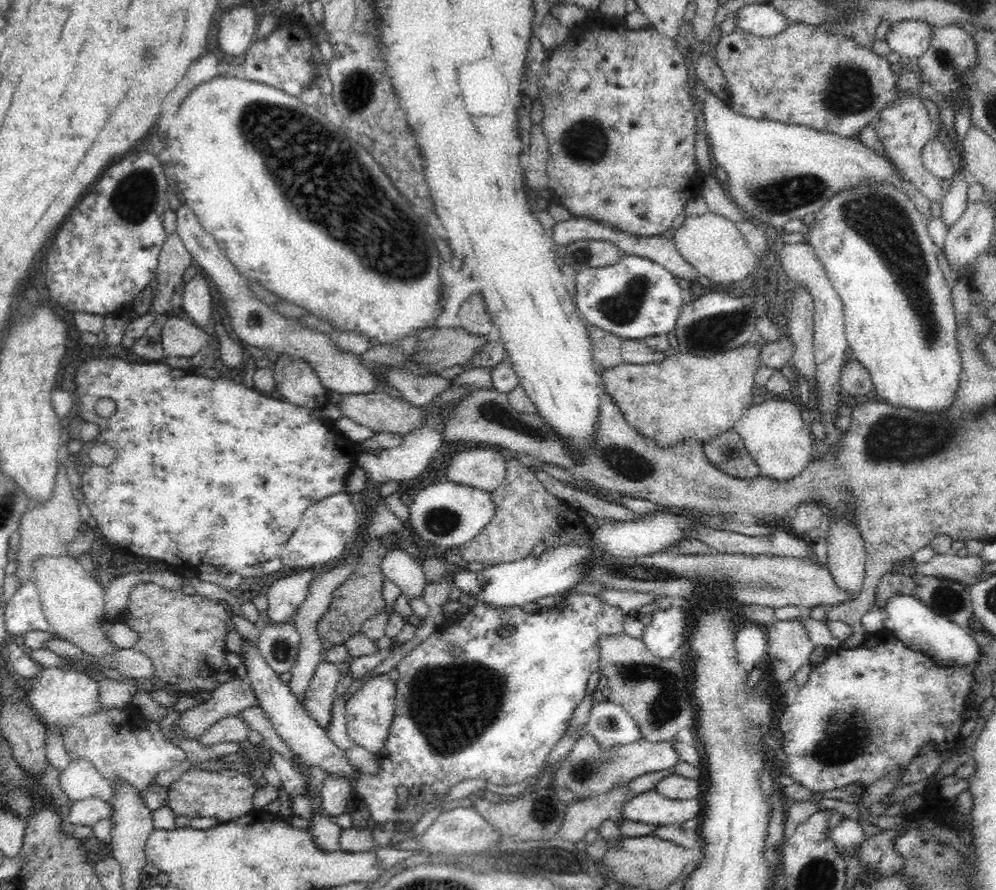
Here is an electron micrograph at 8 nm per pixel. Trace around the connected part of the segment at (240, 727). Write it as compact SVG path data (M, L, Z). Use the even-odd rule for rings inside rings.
M230 715L215 722L208 730L197 738L200 741L200 747L213 747L220 743L240 743L248 738L248 726L238 715Z

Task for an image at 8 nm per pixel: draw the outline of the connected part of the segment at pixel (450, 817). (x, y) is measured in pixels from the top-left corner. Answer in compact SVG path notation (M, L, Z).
M459 803L453 805L450 811L444 813L424 832L420 840L410 838L405 842L391 846L398 851L425 850L427 854L472 854L486 851L501 841L499 835L490 827L490 823L482 819L474 808L473 803Z

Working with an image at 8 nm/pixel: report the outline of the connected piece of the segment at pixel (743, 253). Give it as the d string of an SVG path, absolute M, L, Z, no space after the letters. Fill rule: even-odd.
M706 212L699 217L687 218L676 230L673 239L682 259L694 267L698 276L705 276L717 285L730 285L750 276L757 281L760 260L749 250L746 239L740 235L734 223L724 217Z

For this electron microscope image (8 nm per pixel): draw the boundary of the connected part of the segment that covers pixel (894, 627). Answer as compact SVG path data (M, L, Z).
M894 594L884 602L881 610L885 615L884 630L886 632L892 633L898 641L904 643L904 646L929 656L940 666L946 666L950 662L955 662L955 664L977 662L980 651L978 651L976 641L970 637L970 633L950 619L932 612L915 595Z

